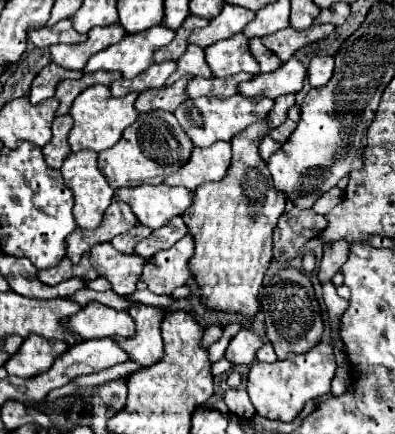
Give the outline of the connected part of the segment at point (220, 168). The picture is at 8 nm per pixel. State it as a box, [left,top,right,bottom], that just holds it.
[164,142,230,190]

